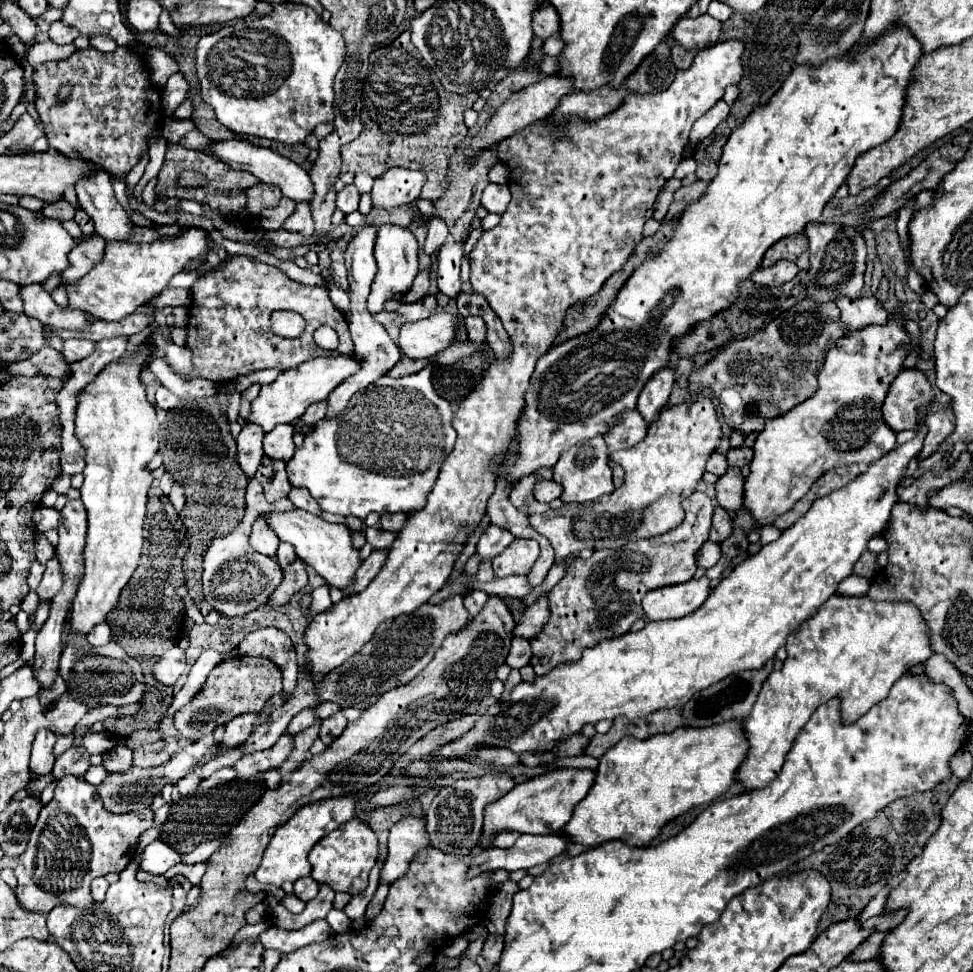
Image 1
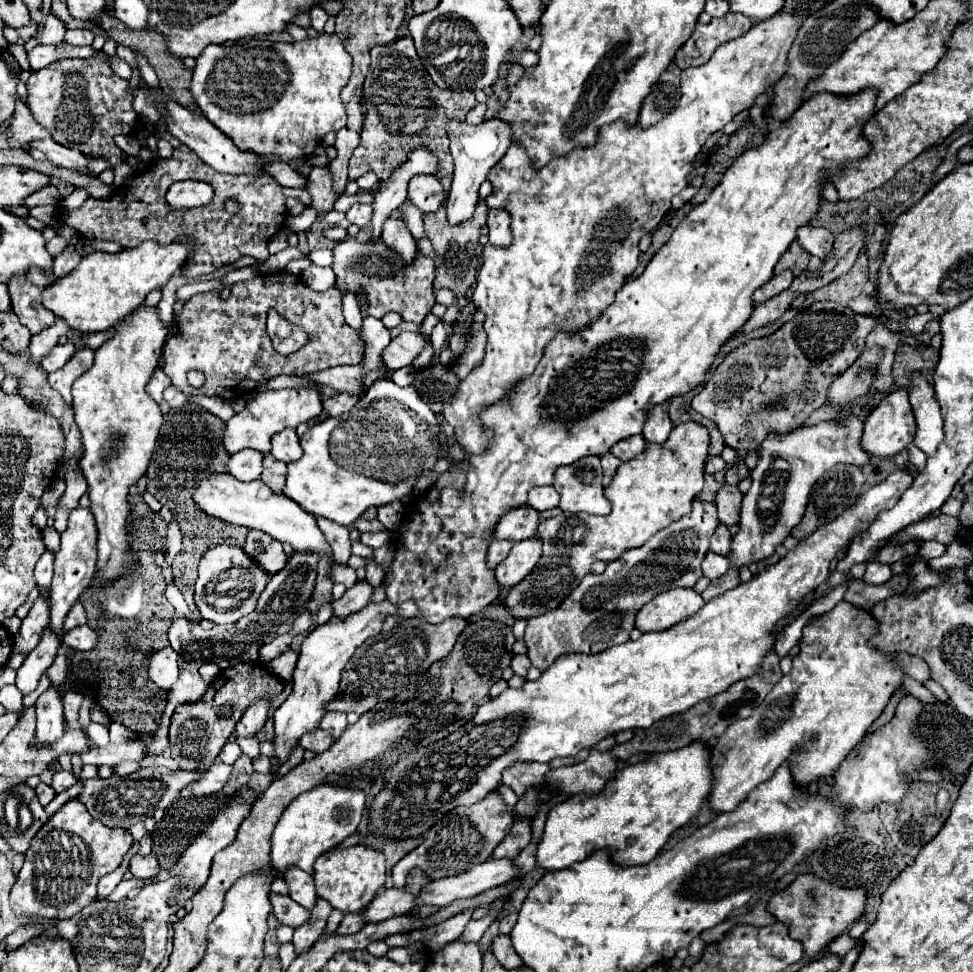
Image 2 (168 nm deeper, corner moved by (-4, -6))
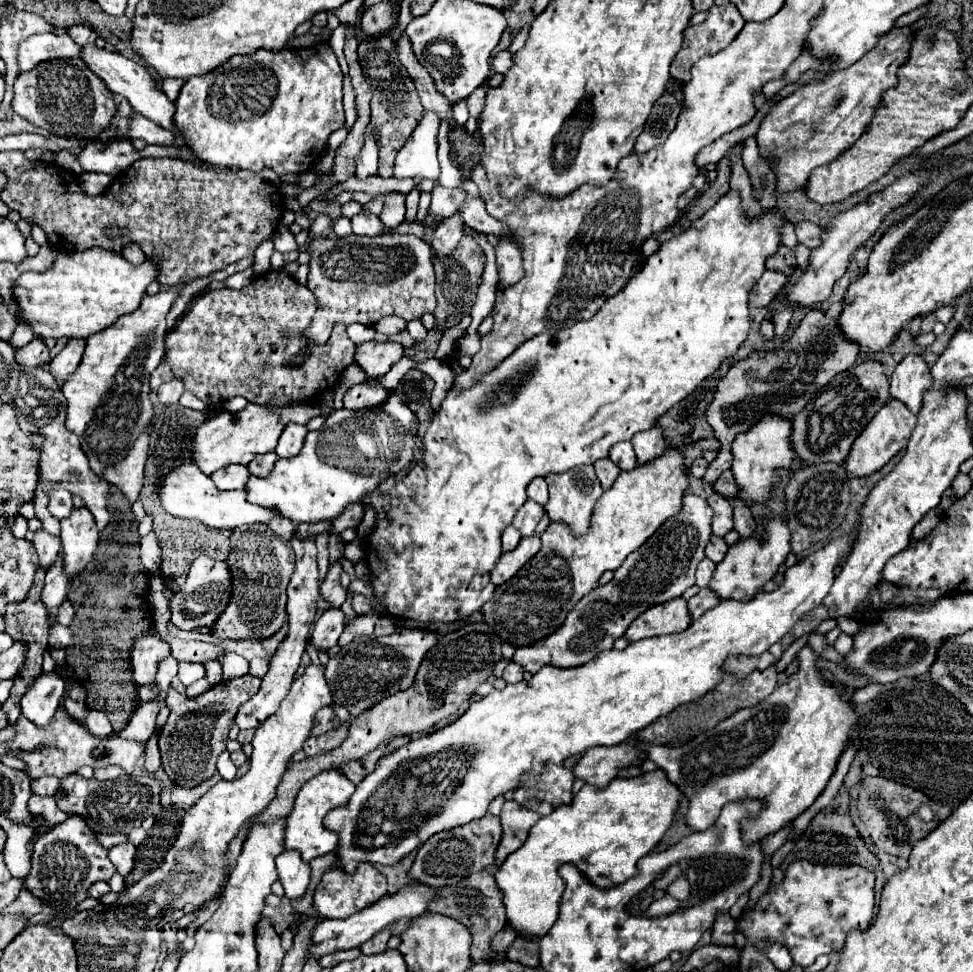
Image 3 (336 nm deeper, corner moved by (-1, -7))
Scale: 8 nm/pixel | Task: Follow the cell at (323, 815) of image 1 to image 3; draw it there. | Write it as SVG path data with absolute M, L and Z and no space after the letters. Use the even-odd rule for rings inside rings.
M321 772L317 776L313 776L311 780L307 780L307 784L299 790L293 810L291 814L285 818L285 840L283 840L283 848L285 850L297 850L301 852L301 860L303 862L311 862L313 858L327 854L331 850L337 848L337 832L325 828L323 818L339 806L347 806L351 794L355 792L355 784L351 780L347 780L341 772Z

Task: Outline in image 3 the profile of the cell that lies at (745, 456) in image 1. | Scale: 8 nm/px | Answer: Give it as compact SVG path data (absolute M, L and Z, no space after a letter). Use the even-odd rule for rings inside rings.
M731 470L723 472L723 474L715 480L715 490L717 490L721 496L725 496L725 498L733 498L733 496L737 496L739 488L737 488L737 482L735 482Z

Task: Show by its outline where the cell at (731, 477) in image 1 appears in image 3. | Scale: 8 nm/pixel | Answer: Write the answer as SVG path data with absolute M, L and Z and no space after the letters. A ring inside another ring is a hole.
M711 494L707 498L709 506L715 510L715 518L713 518L713 534L717 536L725 536L731 528L733 528L733 506L727 498L723 498L721 494Z

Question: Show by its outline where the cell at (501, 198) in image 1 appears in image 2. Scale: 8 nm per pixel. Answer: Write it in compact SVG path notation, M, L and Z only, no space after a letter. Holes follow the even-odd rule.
M490 209L488 211L488 229L490 229L490 245L496 247L510 247L512 233L510 233L510 215L504 211Z

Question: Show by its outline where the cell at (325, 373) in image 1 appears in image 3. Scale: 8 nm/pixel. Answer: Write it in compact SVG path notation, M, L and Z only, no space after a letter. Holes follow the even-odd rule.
M291 402L281 408L247 404L241 412L221 412L197 428L193 438L195 464L205 474L213 474L217 468L227 464L249 464L255 456L275 450L277 440L289 422L307 424L315 416L319 416L319 406L315 402Z

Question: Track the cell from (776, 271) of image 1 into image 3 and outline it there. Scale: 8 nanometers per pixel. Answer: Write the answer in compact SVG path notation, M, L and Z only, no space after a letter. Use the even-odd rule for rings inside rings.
M767 270L759 280L757 284L753 286L751 294L749 294L749 306L769 306L769 302L781 292L781 288L785 286L787 282L787 276L783 272L771 272Z

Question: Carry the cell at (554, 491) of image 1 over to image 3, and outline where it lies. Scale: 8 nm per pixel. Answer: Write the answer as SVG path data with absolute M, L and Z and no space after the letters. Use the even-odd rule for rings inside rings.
M535 478L535 480L529 484L529 488L527 488L527 496L529 496L531 500L535 500L537 504L545 506L547 500L549 500L549 492L547 492L545 480L543 480L543 478Z

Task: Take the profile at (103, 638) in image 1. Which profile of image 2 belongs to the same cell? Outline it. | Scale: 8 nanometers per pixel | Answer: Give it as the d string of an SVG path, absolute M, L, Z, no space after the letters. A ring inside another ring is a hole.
M88 625L74 627L72 631L66 631L62 635L62 643L68 645L70 649L76 649L76 651L90 651L96 645L96 641L98 641L96 633Z

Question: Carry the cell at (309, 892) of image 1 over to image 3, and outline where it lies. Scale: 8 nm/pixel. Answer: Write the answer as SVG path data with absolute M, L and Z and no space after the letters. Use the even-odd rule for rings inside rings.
M281 852L277 856L279 880L285 888L285 896L289 900L301 900L309 886L311 868L299 856L299 852Z

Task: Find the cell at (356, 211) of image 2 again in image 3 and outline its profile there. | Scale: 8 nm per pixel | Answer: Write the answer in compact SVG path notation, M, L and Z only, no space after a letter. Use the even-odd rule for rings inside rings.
M361 210L359 214L355 214L351 218L351 224L353 224L353 232L359 236L377 236L381 234L381 230L385 232L385 226L381 224L379 216L371 214L369 210Z

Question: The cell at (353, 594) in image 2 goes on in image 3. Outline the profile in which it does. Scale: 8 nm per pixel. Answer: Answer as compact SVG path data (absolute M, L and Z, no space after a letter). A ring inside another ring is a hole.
M327 608L315 622L311 630L311 642L317 648L333 648L343 632L345 614L341 608Z

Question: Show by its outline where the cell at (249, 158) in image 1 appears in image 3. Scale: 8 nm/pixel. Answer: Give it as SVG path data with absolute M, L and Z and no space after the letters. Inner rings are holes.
M89 44L89 46L83 46L85 48L85 64L89 64L89 68L93 68L93 72L107 84L107 88L117 94L117 96L123 96L129 100L129 104L133 106L133 110L145 118L149 118L151 122L155 122L157 126L173 132L175 136L179 136L177 132L177 124L173 120L175 116L175 102L169 100L165 96L165 92L161 90L161 86L155 82L155 78L137 62L125 58L123 54L119 52L109 52L109 50L99 50L95 44Z

